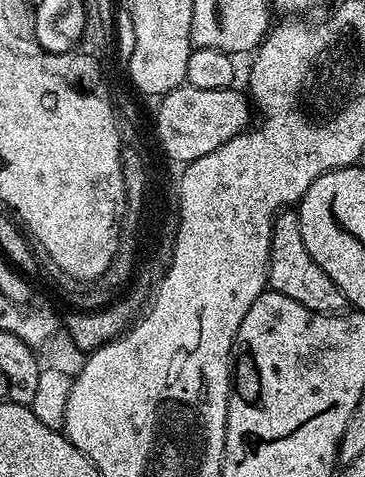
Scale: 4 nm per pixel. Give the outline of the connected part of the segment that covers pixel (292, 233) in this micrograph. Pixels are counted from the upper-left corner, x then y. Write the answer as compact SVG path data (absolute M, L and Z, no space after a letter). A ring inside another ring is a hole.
M283 209L274 218L268 287L276 293L284 293L284 297L292 297L292 301L300 301L316 313L332 315L341 312L347 306L344 293L340 293L336 281L332 281L332 277L328 277L328 273L324 273L324 269L320 269L320 265L312 261L312 253L308 253L304 237L300 237L297 210Z

